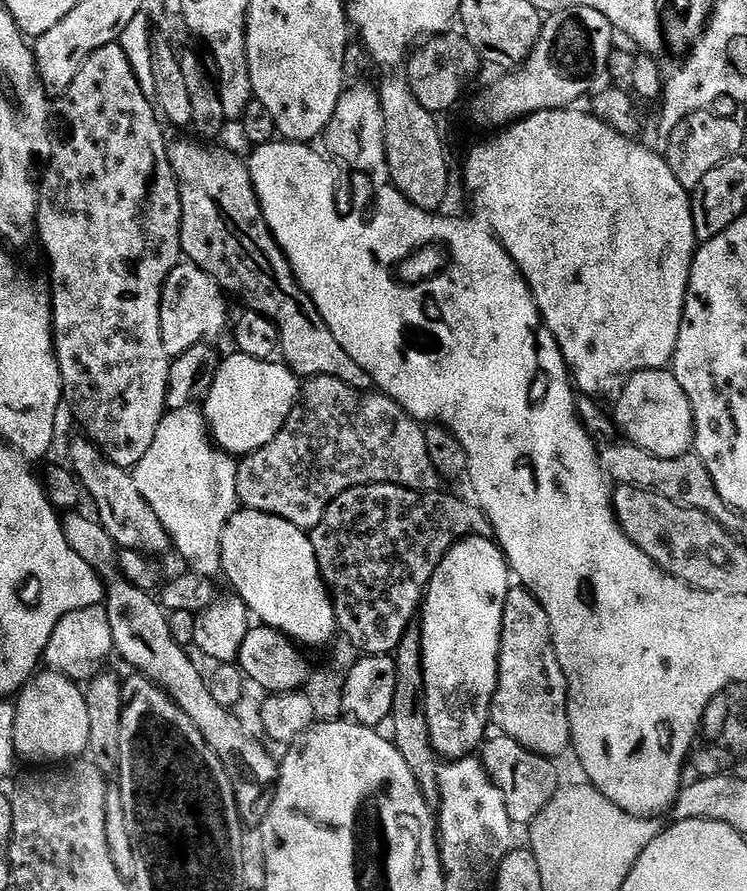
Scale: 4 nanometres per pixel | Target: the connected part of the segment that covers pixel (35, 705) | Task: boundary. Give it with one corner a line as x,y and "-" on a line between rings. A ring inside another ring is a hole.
40,670
20,689
14,704
16,721
12,741
17,757
28,760
68,762
89,751
90,714
81,685
61,672
-
20,700
20,701
19,701

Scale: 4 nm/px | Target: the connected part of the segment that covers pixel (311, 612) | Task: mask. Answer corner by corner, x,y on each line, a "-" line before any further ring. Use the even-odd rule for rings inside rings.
241,507
233,512
222,530
222,550
220,551
220,566
223,575
228,575
230,583
236,587
235,595
248,606
253,617
260,616
265,625
289,634
297,641
312,643
316,631
321,627
325,612
323,601
322,578
320,577
320,558
317,545
307,531
294,522
281,516
259,512
253,508

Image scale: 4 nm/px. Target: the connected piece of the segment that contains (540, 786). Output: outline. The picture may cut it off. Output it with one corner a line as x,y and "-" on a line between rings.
497,731
496,736
489,735
478,749
479,759
483,760
488,777
498,786
502,798
506,802
506,814
510,814
513,825
531,825
534,818
554,798
554,794
561,787
562,781
556,773
556,768
547,756
539,756
523,748
514,738
505,732

